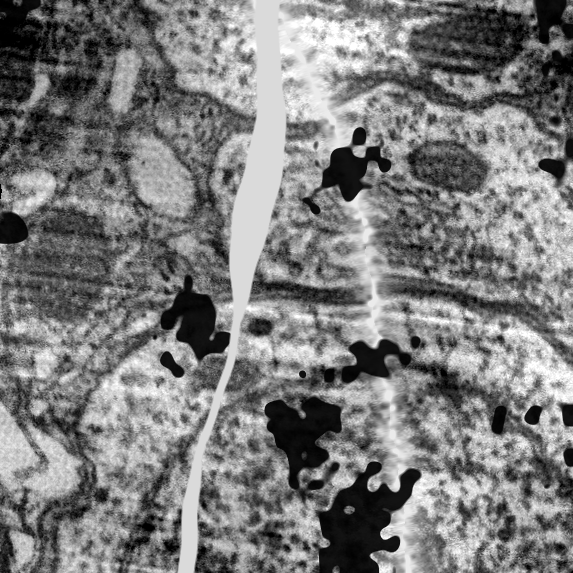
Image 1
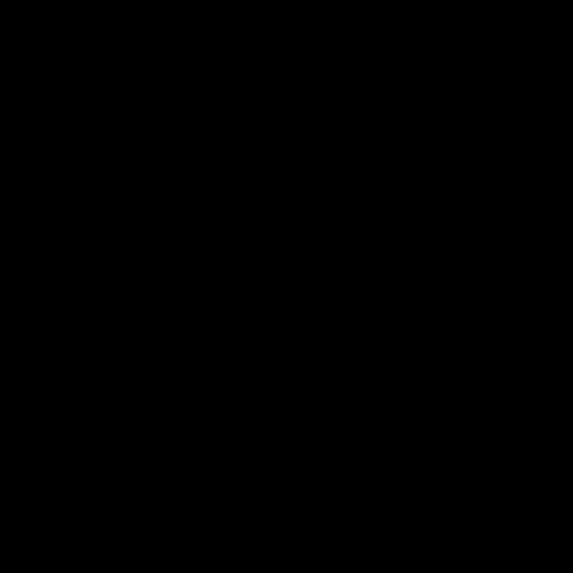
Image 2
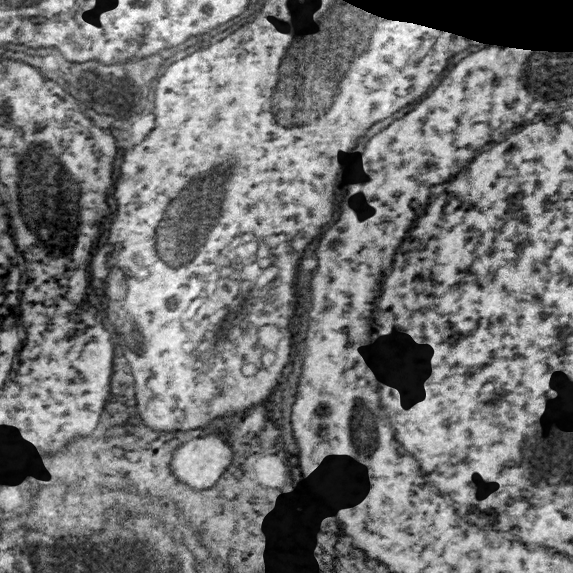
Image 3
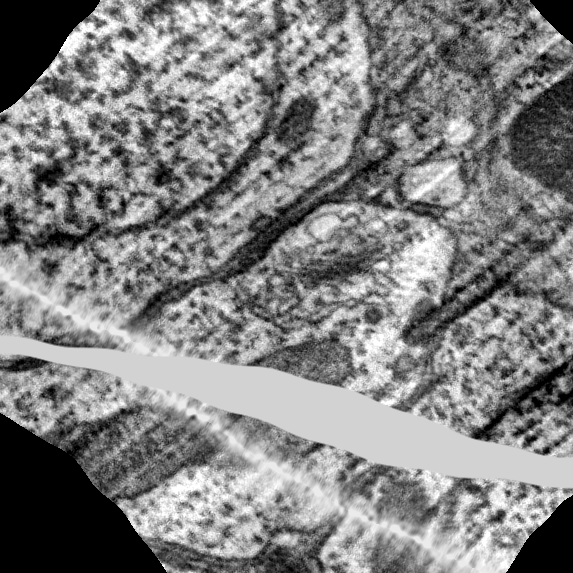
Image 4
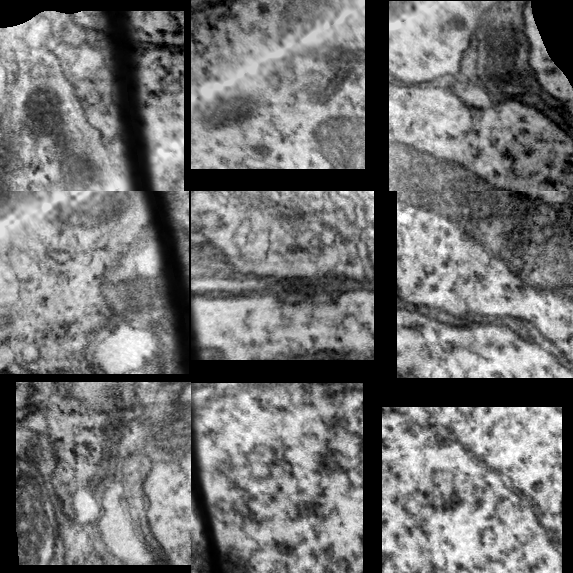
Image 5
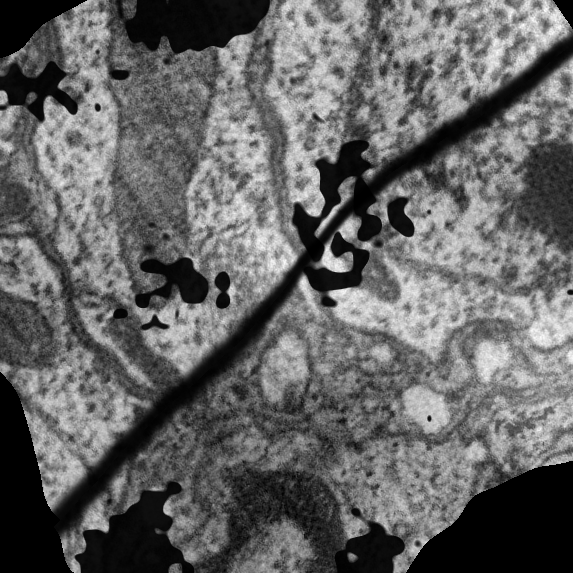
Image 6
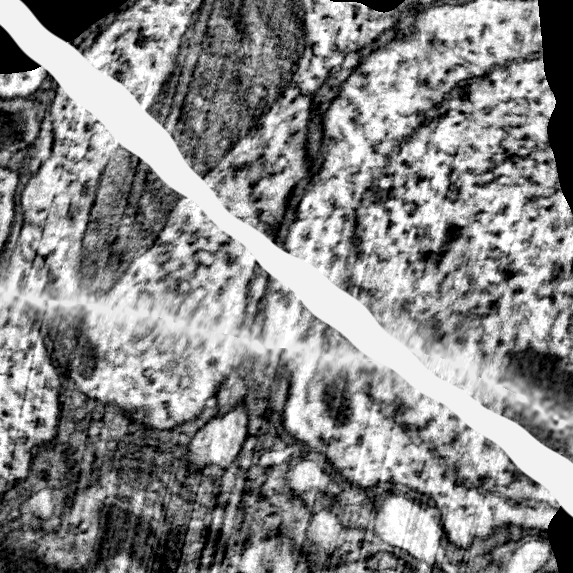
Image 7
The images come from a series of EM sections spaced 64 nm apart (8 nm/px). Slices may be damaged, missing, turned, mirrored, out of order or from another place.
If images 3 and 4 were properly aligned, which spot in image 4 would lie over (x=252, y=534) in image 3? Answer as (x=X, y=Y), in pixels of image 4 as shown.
(x=455, y=92)

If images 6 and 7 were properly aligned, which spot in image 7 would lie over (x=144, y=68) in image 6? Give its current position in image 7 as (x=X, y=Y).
(x=223, y=44)

